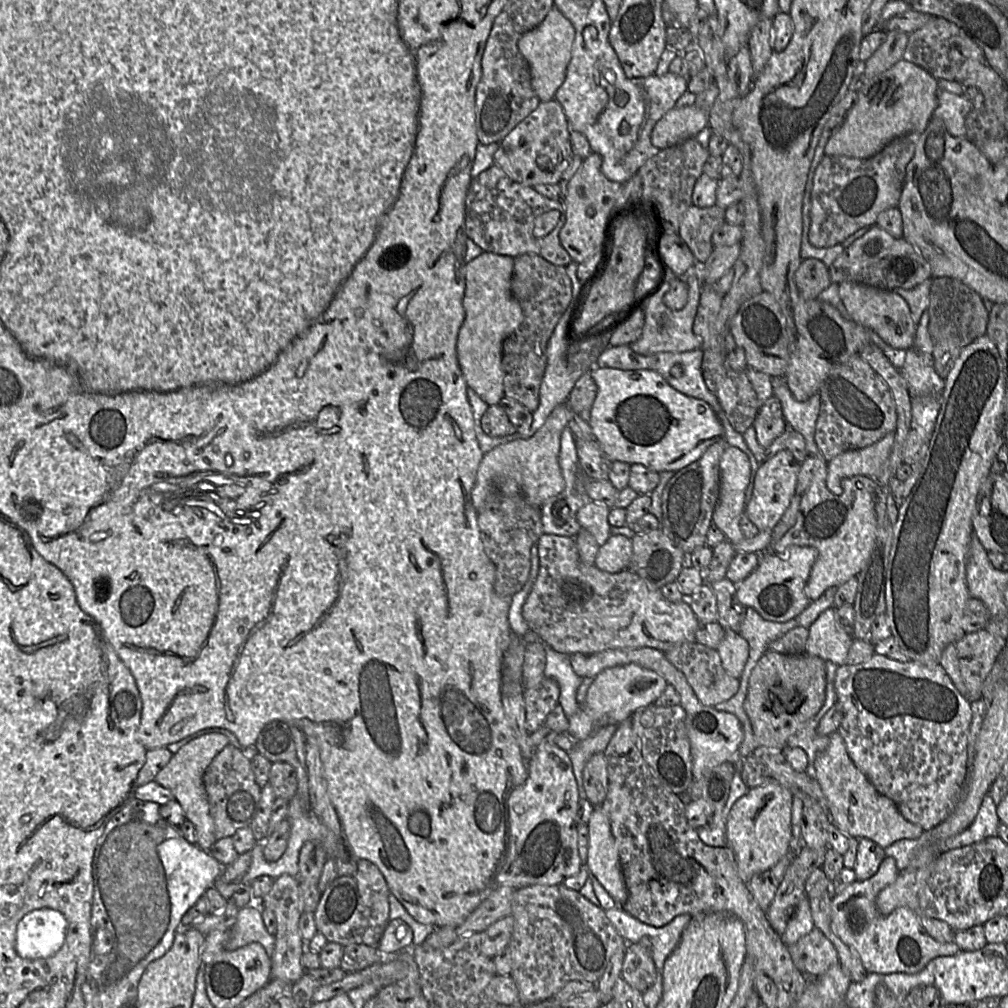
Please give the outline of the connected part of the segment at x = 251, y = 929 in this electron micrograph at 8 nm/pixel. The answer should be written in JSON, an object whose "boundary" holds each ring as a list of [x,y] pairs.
{"boundary":[[[258,902],[239,909],[237,921],[231,927],[231,937],[225,950],[233,951],[250,943],[258,942],[272,957],[275,949],[275,935],[268,933]]]}

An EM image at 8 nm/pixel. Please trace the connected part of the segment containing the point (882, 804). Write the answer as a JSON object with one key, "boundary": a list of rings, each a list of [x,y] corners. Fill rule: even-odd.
{"boundary":[[[838,732],[830,734],[828,747],[816,757],[813,766],[815,779],[827,800],[830,822],[850,838],[868,838],[884,849],[901,839],[917,839],[923,833],[919,825],[906,820],[895,803],[880,794],[855,766]]]}

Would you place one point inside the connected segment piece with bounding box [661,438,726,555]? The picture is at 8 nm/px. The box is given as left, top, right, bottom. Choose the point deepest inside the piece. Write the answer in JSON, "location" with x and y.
{"location":[689,498]}

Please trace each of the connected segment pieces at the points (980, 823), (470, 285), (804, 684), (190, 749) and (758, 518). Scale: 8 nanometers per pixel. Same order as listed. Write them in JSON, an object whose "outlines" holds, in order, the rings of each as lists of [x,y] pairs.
{"outlines":[[[[987,793],[973,822],[961,833],[942,842],[940,844],[940,852],[971,845],[985,838],[996,836],[1000,822],[996,808],[997,805],[990,794]]],[[[483,252],[464,265],[465,319],[457,337],[457,358],[468,388],[489,406],[498,404],[505,397],[502,344],[524,319],[522,308],[511,292],[513,268],[513,257],[491,252]]],[[[767,650],[751,671],[748,691],[744,700],[744,710],[759,747],[782,750],[787,740],[812,719],[821,709],[826,699],[826,661],[807,653],[788,655]]],[[[218,733],[204,734],[192,739],[173,754],[170,761],[155,777],[155,782],[171,791],[174,800],[181,805],[185,818],[193,823],[196,845],[207,851],[216,842],[216,839],[203,775],[213,758],[228,744],[230,744],[228,737]]],[[[787,449],[760,463],[754,477],[752,495],[744,511],[759,531],[772,531],[777,525],[796,494],[798,473],[799,463]]]]}

